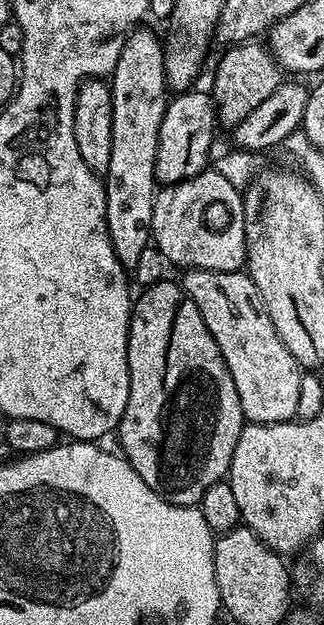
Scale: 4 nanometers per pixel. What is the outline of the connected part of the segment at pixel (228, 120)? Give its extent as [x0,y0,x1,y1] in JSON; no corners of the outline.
[210,41,282,129]

